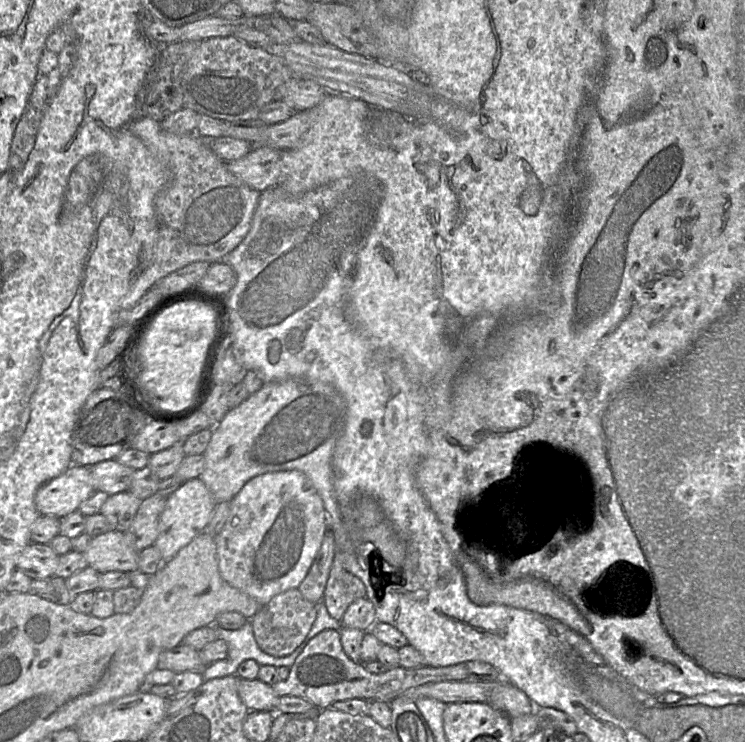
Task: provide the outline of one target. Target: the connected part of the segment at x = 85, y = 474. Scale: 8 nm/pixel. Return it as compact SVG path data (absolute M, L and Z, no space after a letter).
M72 464L62 474L40 486L34 500L39 515L49 515L60 519L77 511L81 503L95 491L89 467Z

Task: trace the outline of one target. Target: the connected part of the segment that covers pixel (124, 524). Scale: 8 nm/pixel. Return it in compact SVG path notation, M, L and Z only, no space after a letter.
M119 492L108 496L99 513L106 517L112 530L125 532L132 524L141 502L130 492Z

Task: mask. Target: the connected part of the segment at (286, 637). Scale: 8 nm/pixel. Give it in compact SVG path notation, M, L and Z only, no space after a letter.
M298 588L274 596L251 619L254 637L265 653L274 657L290 655L309 633L317 616L317 605L303 597Z

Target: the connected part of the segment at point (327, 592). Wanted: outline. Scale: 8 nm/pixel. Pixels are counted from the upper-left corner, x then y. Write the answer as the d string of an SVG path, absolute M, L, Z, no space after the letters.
M331 569L325 586L322 602L329 615L342 622L350 604L366 596L362 581L345 569Z

